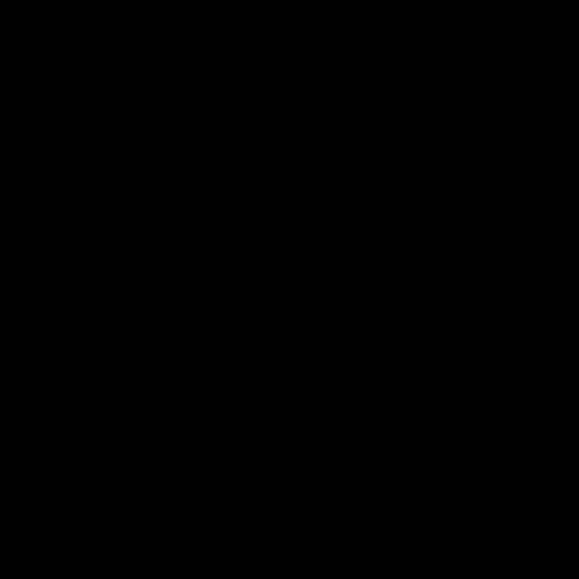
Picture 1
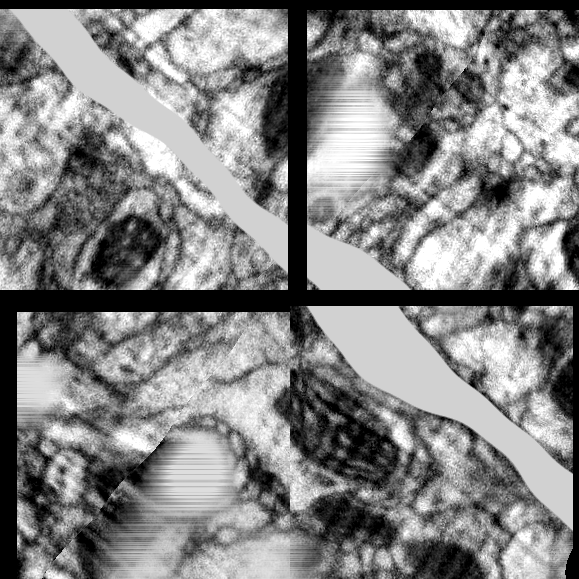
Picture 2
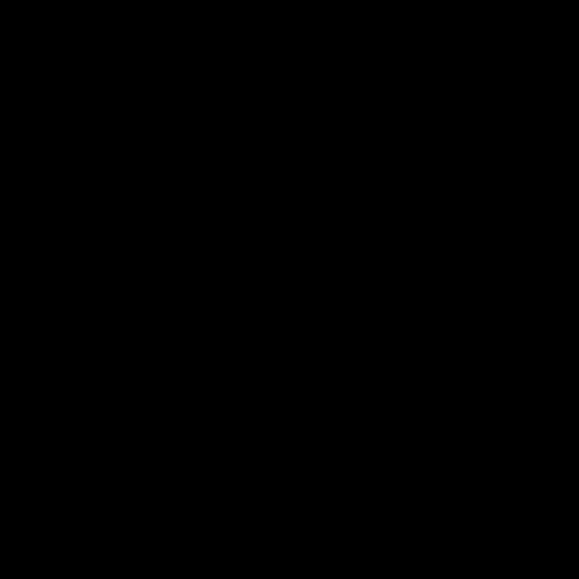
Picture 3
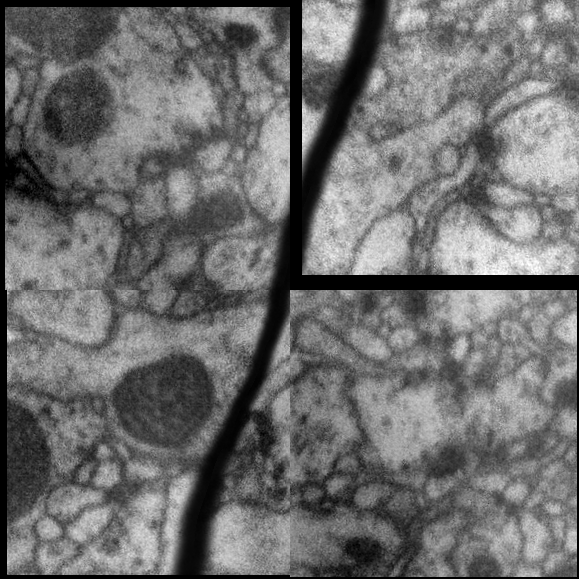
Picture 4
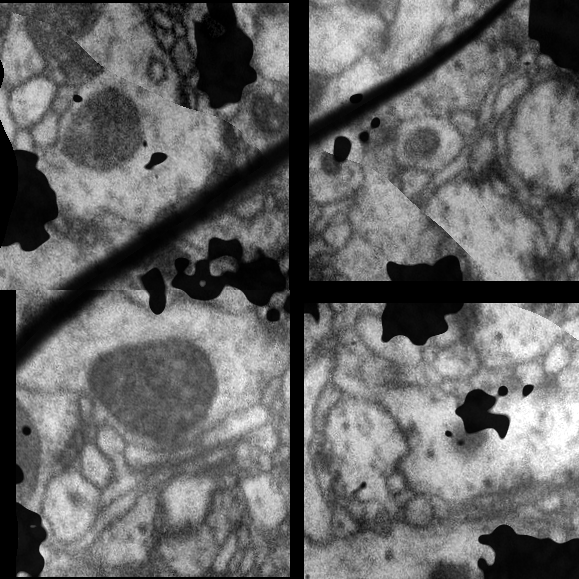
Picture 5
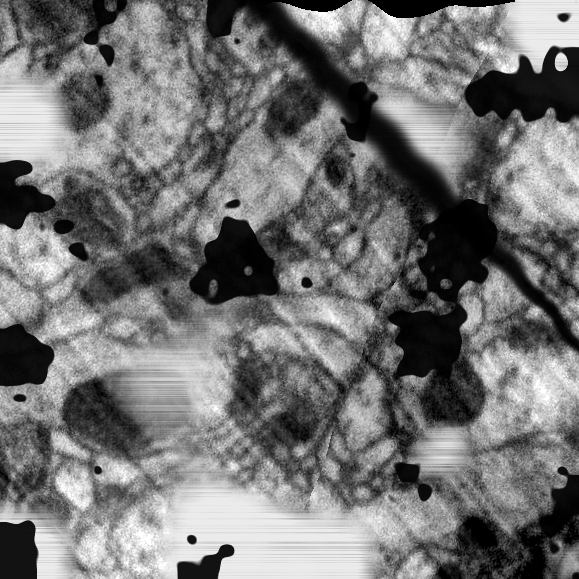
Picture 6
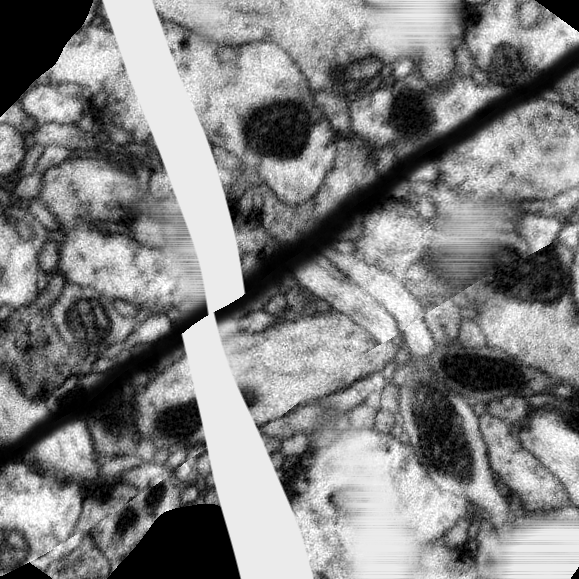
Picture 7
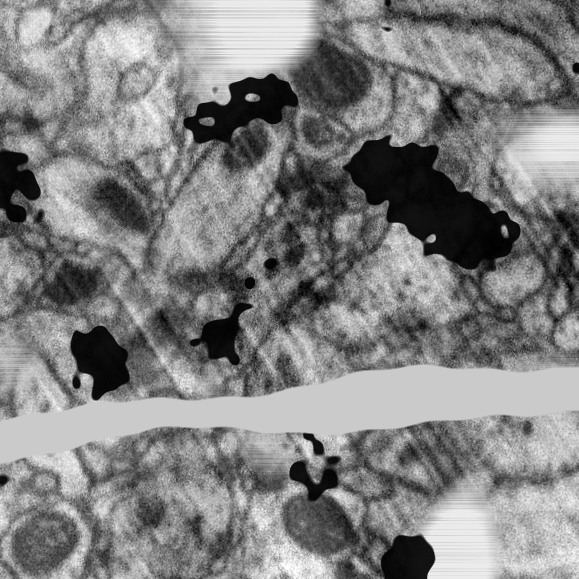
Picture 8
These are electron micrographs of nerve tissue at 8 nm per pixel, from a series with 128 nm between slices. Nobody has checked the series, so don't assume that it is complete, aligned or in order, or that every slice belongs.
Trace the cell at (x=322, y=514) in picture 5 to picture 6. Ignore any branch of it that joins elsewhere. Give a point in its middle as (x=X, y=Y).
(x=324, y=506)

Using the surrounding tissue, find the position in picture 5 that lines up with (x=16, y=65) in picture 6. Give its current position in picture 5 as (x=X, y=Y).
(x=49, y=88)

